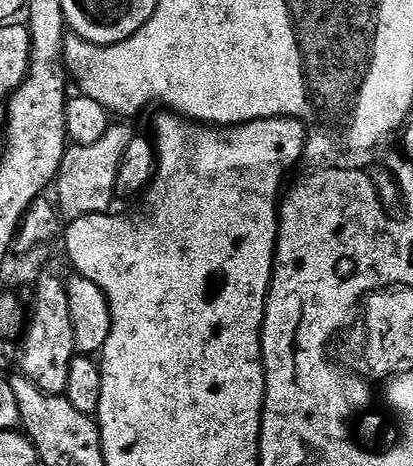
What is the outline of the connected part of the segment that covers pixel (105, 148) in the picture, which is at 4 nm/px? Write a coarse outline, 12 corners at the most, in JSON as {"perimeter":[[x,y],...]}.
{"perimeter":[[109,124],[67,146],[56,205],[67,221],[107,214],[136,131]]}

